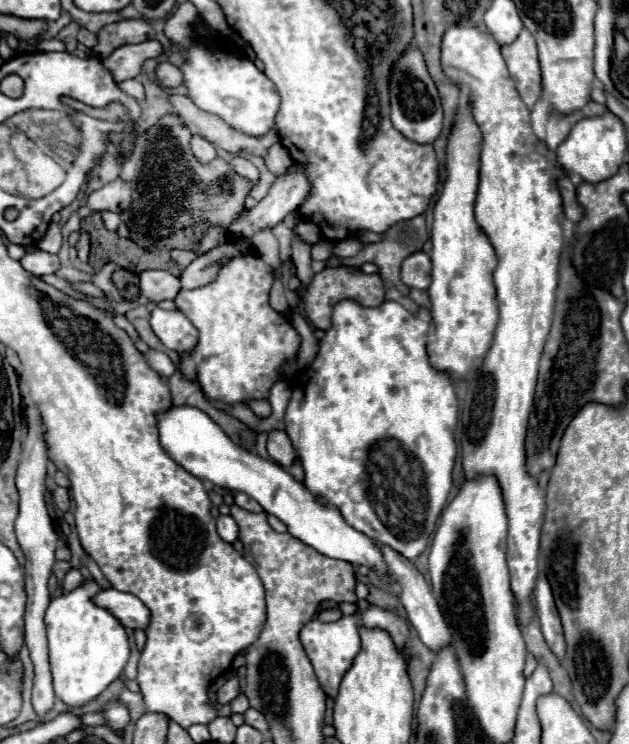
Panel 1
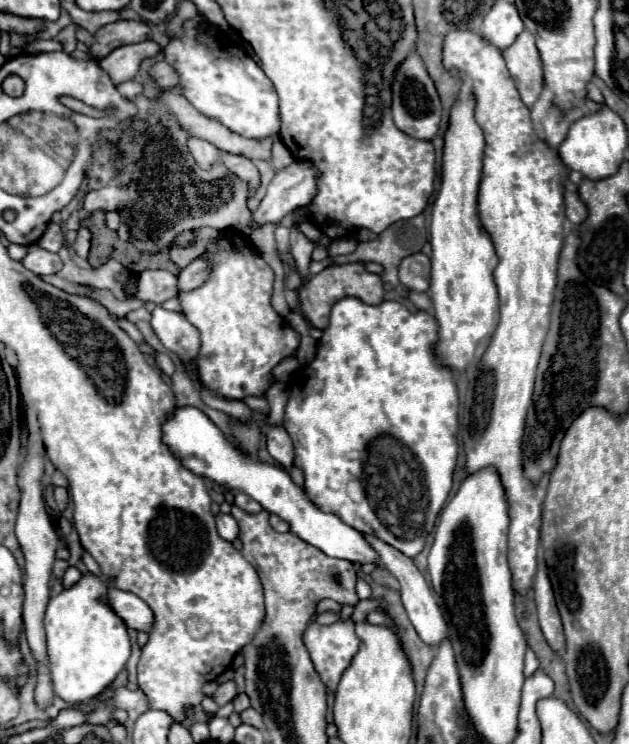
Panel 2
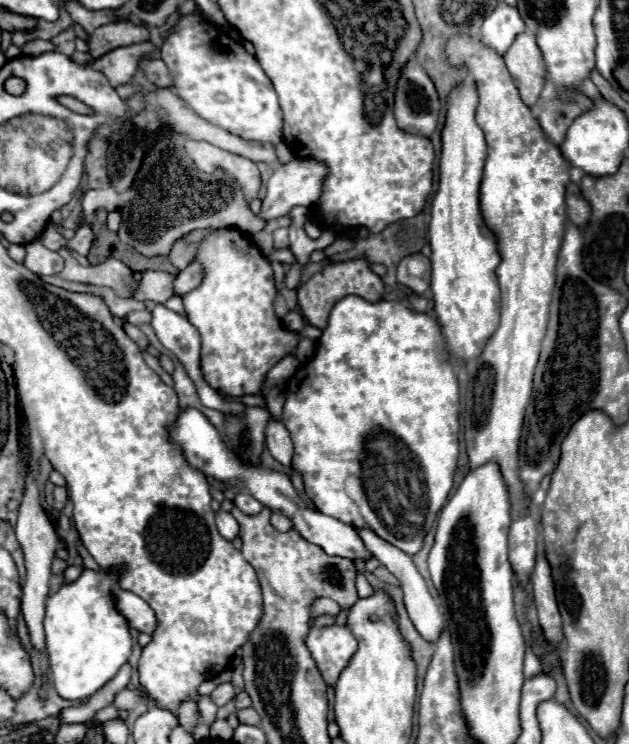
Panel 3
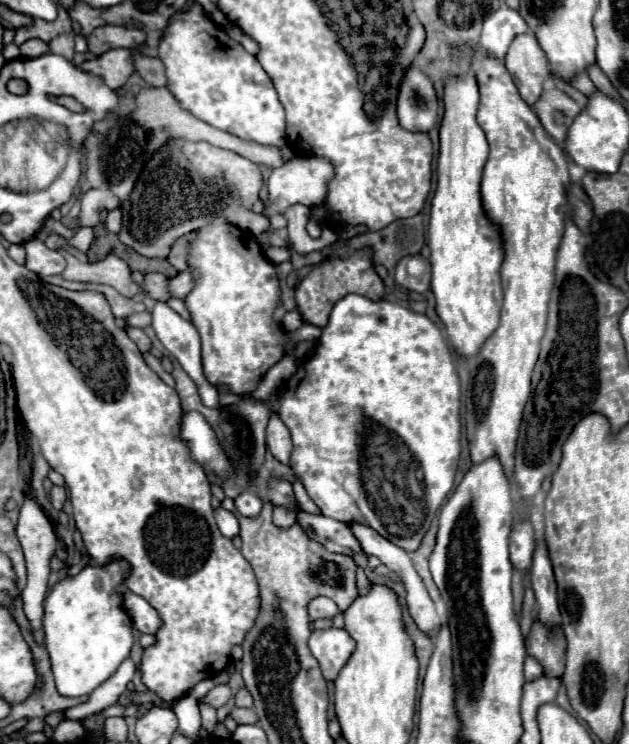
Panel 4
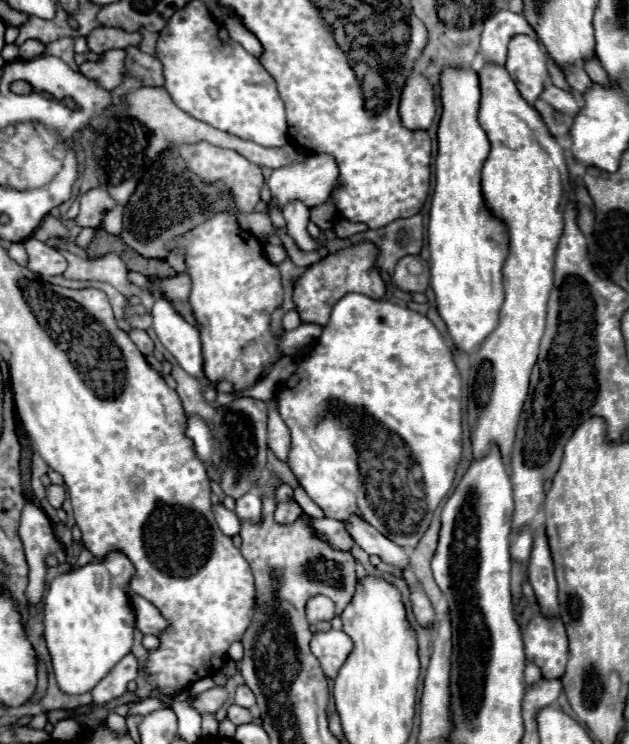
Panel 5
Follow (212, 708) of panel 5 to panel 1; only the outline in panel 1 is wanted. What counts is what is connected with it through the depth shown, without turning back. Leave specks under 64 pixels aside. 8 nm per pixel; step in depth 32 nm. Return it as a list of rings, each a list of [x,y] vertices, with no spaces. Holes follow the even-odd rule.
[[[234,670],[232,678],[228,678],[228,682],[218,690],[218,704],[228,704],[228,702],[232,702],[238,694],[240,694],[240,680],[238,680],[238,674],[236,674],[236,670]]]

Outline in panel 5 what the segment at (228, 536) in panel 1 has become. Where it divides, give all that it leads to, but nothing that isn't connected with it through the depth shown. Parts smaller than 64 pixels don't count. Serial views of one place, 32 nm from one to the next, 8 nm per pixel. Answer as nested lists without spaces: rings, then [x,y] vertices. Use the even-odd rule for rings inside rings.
[[[222,504],[212,506],[212,510],[214,510],[214,516],[216,516],[216,522],[218,522],[220,530],[222,530],[226,536],[232,538],[232,536],[236,536],[236,534],[240,532],[240,520],[238,520],[238,516],[236,516],[234,512],[226,510]]]

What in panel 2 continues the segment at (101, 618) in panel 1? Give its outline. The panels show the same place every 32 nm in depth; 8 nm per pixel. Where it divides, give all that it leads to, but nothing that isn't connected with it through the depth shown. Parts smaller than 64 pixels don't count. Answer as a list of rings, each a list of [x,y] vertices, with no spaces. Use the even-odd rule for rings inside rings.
[[[86,574],[72,588],[52,596],[46,608],[44,626],[48,636],[48,658],[54,694],[70,706],[78,706],[96,698],[116,680],[130,656],[130,638],[124,622],[110,610],[108,604],[100,602],[100,596],[106,590],[106,578]]]

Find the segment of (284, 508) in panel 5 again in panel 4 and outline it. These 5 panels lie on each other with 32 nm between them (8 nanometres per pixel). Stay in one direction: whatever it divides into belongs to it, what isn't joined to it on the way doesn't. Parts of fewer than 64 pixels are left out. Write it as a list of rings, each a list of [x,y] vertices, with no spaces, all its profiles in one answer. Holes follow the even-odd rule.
[[[274,508],[274,524],[278,528],[290,528],[294,524],[294,512],[288,512],[284,508]]]

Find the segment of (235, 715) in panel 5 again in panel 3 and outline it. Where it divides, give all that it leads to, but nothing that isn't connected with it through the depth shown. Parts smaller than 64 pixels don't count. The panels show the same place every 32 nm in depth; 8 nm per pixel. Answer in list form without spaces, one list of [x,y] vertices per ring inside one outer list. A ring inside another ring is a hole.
[[[244,708],[244,710],[238,710],[238,712],[236,712],[236,716],[238,716],[238,720],[240,720],[242,724],[260,726],[260,716],[258,716],[258,712],[256,712],[254,708]]]

